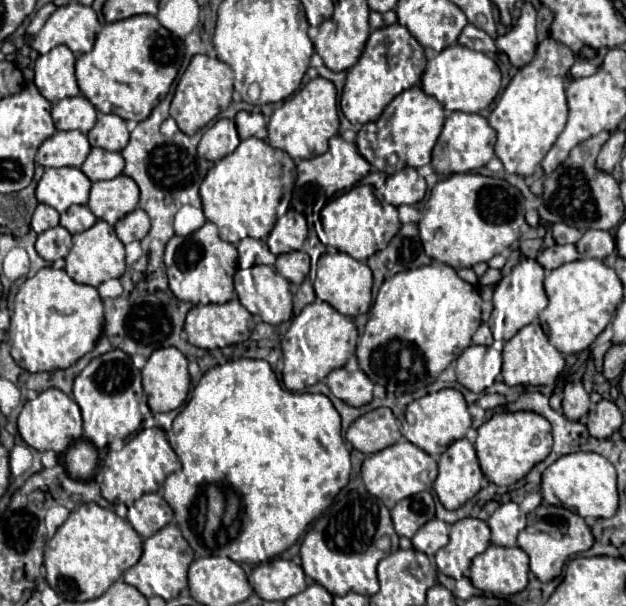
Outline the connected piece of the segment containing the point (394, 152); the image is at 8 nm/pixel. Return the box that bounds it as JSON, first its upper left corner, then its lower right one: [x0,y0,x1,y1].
[356,86,446,174]

